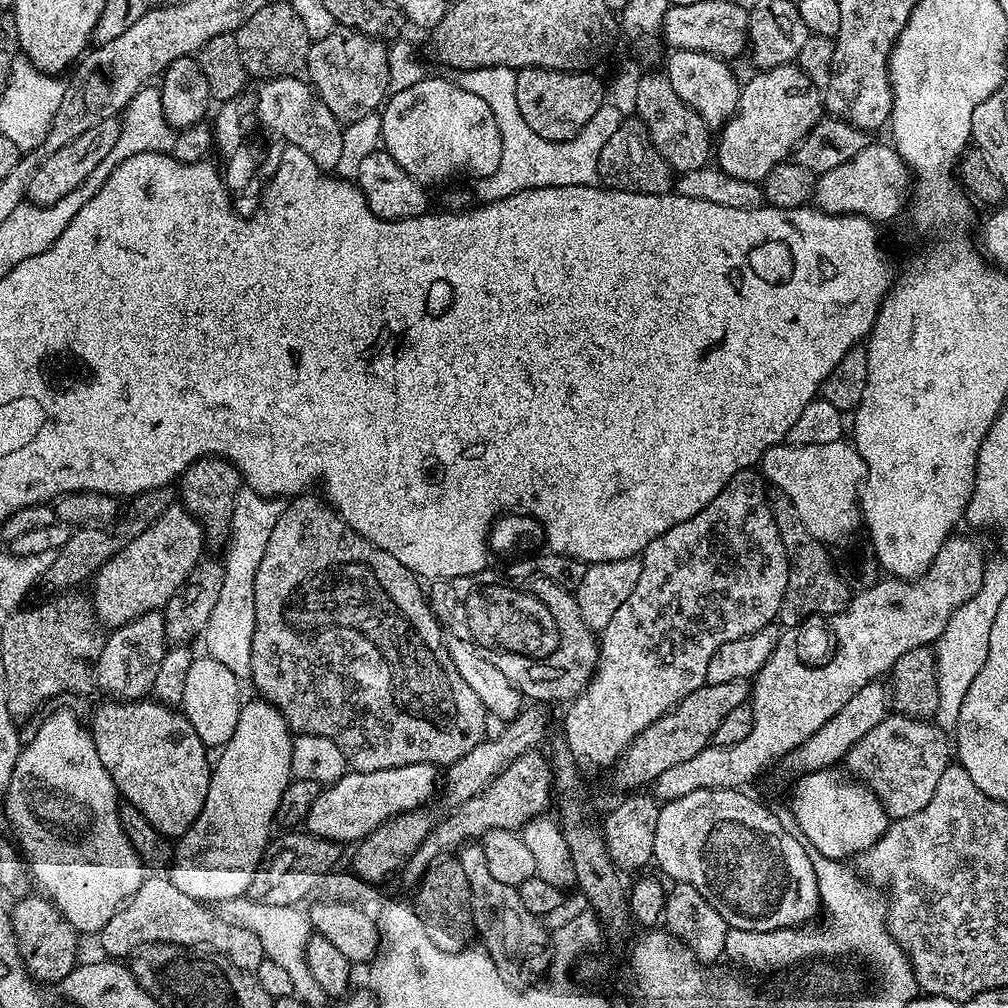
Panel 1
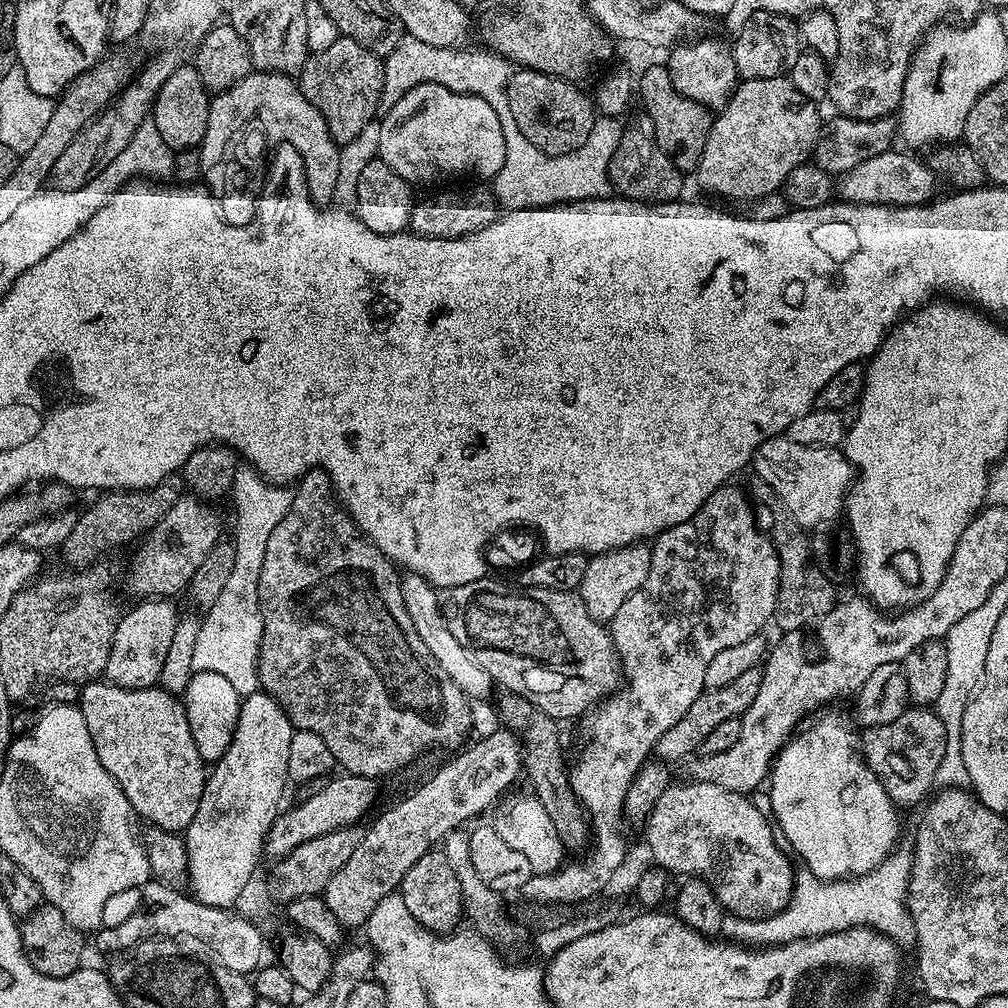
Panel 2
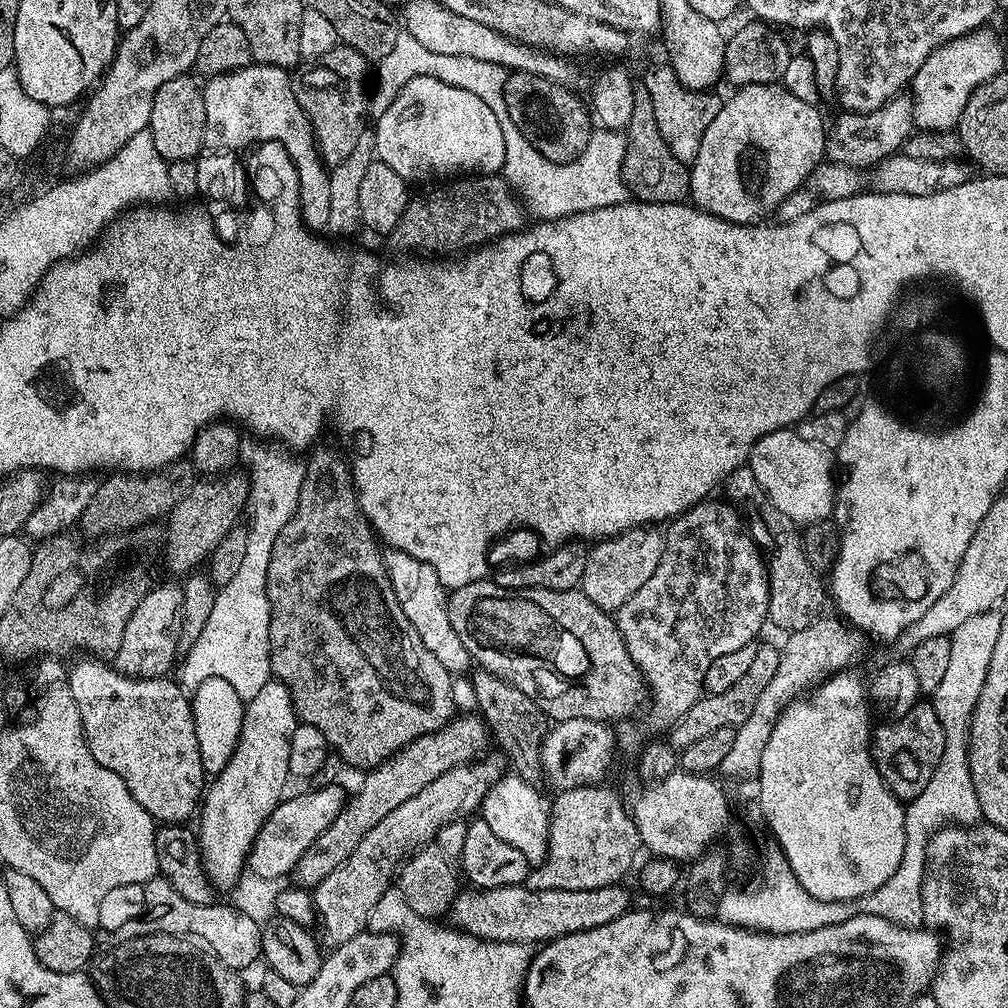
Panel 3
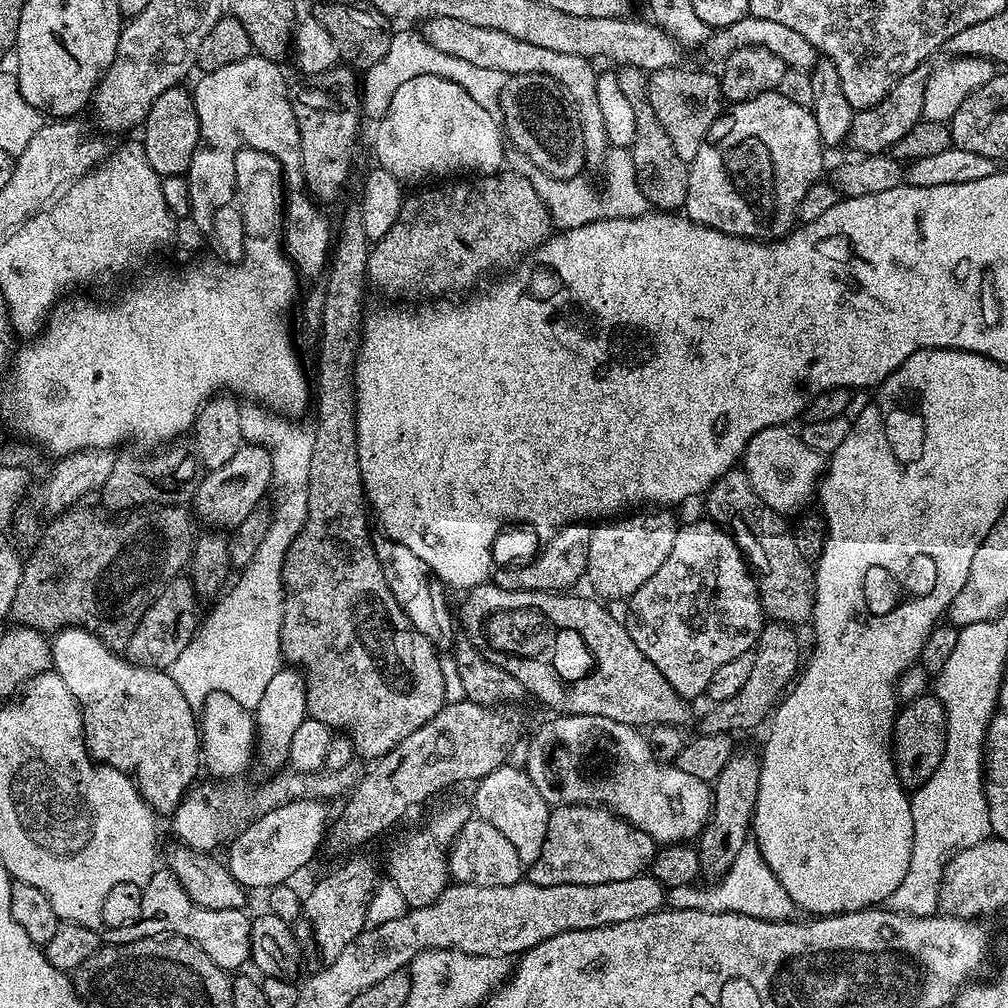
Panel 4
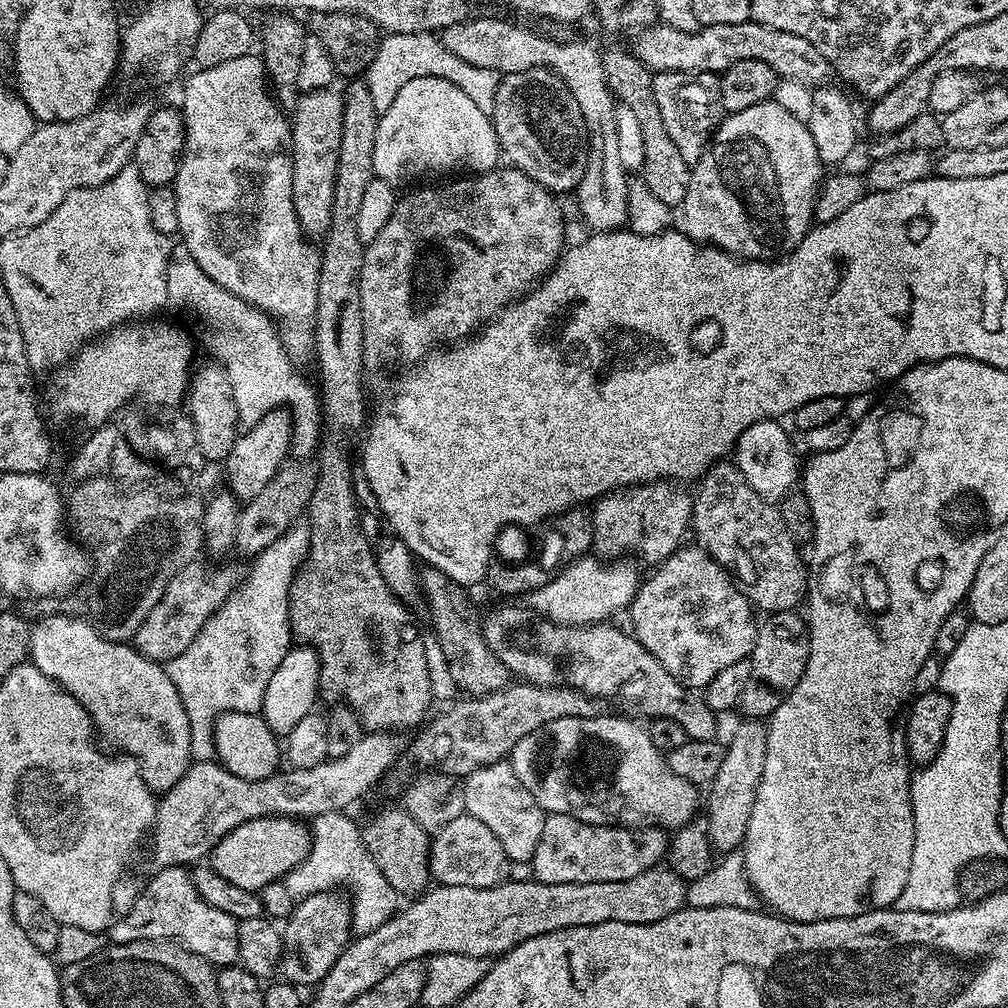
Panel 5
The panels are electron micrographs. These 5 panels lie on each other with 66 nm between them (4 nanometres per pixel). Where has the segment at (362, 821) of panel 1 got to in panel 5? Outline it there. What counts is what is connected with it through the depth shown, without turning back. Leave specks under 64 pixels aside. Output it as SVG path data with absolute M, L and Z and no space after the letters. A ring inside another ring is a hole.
M263 816L257 820L246 822L234 830L230 830L230 834L223 836L212 847L210 867L218 874L222 874L222 878L226 878L226 882L234 882L234 886L242 886L242 890L259 893L267 884L275 884L289 872L295 870L308 857L308 851L311 848L312 833L307 823L290 816Z

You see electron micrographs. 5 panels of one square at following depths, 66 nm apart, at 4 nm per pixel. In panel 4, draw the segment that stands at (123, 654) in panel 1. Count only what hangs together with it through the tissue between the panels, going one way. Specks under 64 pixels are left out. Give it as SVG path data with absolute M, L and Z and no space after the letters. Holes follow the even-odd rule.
M187 575L175 576L158 594L158 598L138 622L134 634L130 634L130 642L126 649L127 659L143 668L171 669L174 662L178 662L178 654L186 650L192 640L192 635L202 623L202 601L196 595L191 579Z

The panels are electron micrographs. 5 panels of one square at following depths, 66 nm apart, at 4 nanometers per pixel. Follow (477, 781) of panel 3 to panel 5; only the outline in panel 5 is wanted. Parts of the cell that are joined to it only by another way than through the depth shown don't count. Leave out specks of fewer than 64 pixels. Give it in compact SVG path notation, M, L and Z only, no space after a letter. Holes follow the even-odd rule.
M319 892L305 896L292 909L282 928L284 955L278 965L278 972L287 983L297 986L315 986L338 962L350 943L352 927L352 905L347 899L339 900L336 894Z

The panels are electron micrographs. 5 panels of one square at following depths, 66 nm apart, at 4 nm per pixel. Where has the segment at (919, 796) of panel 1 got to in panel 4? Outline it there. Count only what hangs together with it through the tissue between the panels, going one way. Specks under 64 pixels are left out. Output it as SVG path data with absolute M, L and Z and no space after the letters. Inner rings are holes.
M925 694L907 701L899 709L896 726L892 730L892 757L896 759L896 776L905 789L921 788L926 778L930 778L930 774L938 770L938 762L942 762L945 750L944 703L935 694Z

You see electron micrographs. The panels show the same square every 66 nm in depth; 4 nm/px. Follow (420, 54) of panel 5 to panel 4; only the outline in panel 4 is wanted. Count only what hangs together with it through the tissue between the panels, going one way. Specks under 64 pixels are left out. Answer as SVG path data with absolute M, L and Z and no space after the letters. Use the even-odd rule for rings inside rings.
M397 31L393 35L386 54L382 54L382 58L378 58L378 62L374 62L374 66L370 66L363 73L363 115L367 119L369 116L372 122L379 122L386 114L386 110L390 106L390 98L394 98L398 86L402 86L402 82L410 82L410 78L418 78L422 74L446 78L450 82L462 86L462 90L466 90L466 94L470 94L470 98L474 98L474 102L478 102L478 106L482 106L482 110L493 114L500 111L500 95L506 79L502 70L482 70L478 66L470 66L470 62L462 62L462 58L454 58L454 54L442 54L442 50L434 50L434 46L430 46L430 42L426 42L423 35L416 33L415 36L412 32L399 33Z

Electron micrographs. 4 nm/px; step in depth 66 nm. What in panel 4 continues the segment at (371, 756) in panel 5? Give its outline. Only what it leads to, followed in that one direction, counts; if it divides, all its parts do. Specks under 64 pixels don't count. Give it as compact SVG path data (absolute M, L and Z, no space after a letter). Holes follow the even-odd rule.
M355 767L340 769L337 772L327 772L321 770L319 772L293 772L291 770L280 770L275 773L265 784L260 784L255 788L252 784L243 784L243 779L235 780L218 780L213 779L212 784L203 784L197 782L189 788L187 794L182 798L182 802L171 813L172 832L177 841L186 846L190 846L194 850L202 850L203 852L215 853L216 847L227 845L237 834L242 831L248 824L251 824L257 816L264 816L270 810L278 810L278 806L286 806L295 800L323 800L332 802L335 796L343 797L345 794L355 788L358 781L358 772Z

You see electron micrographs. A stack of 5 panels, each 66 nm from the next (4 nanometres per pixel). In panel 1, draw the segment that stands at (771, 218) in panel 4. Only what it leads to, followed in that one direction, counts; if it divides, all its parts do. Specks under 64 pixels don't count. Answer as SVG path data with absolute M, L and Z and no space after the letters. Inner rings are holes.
M795 63L783 64L753 71L753 76L743 81L736 113L724 121L714 144L715 163L734 178L762 182L774 170L774 166L785 163L794 149L807 136L808 131L825 115L822 92L804 71Z

